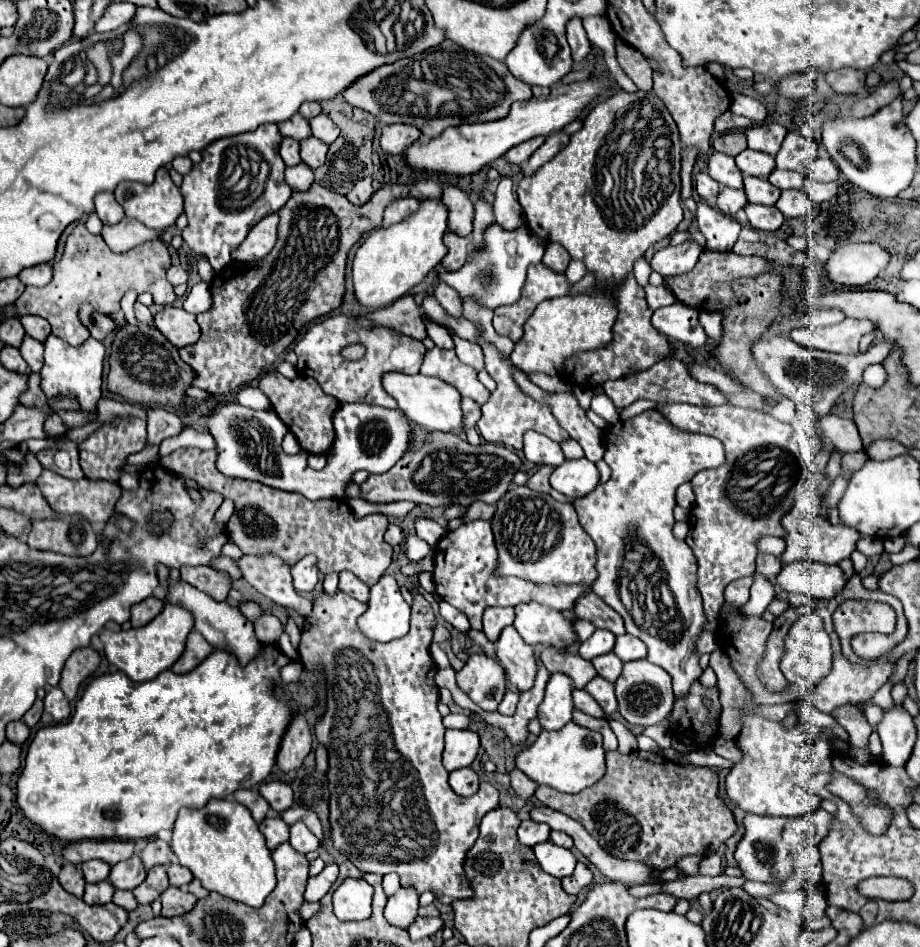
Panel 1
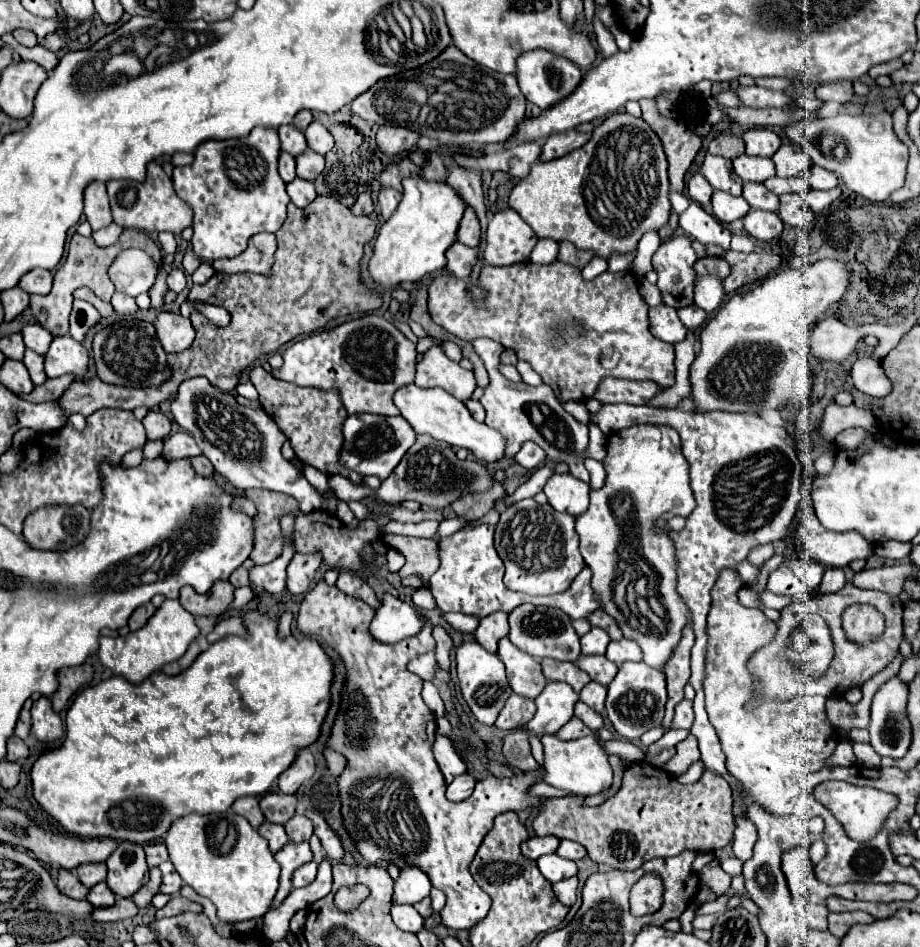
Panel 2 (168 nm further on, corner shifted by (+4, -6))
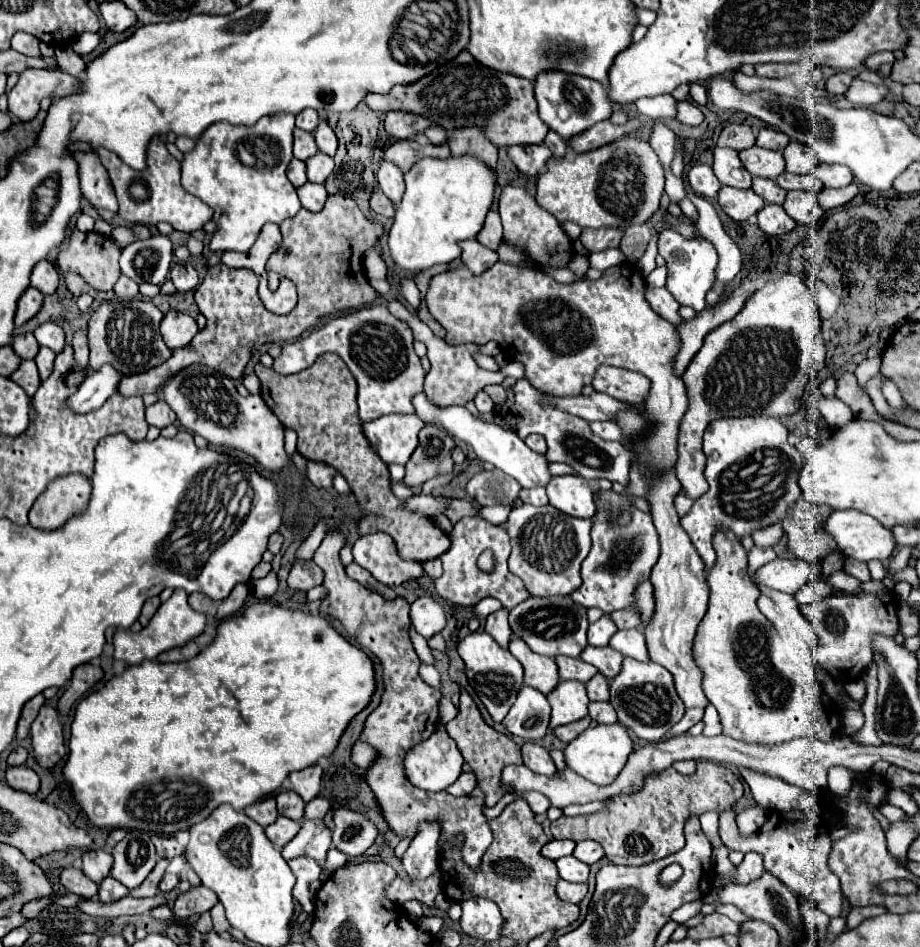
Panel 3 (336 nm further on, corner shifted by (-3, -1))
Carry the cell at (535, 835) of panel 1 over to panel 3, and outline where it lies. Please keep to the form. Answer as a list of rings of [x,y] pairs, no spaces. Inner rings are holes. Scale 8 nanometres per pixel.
[[[551,839],[543,845],[541,849],[541,855],[549,857],[549,859],[559,859],[559,857],[565,857],[565,855],[571,855],[575,849],[575,843],[573,841],[557,841],[557,839]]]

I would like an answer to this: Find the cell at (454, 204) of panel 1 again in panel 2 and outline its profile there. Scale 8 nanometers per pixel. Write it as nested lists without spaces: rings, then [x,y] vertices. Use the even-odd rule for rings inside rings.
[[[470,206],[466,208],[460,228],[458,228],[458,242],[466,244],[470,248],[478,248],[478,244],[480,244],[480,222],[478,222],[474,208],[470,208]]]

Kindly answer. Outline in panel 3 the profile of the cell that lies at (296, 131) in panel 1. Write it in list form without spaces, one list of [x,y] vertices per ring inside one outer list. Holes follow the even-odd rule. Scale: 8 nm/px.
[[[295,129],[293,131],[293,155],[301,161],[309,159],[311,155],[317,153],[317,145],[315,145],[315,139],[311,133],[303,131],[303,129]]]

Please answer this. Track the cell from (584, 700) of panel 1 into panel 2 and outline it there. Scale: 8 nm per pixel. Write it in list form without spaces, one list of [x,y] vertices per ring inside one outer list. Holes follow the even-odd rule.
[[[578,702],[578,704],[576,704],[576,716],[578,716],[590,730],[600,730],[602,724],[604,724],[602,716],[600,716],[596,710],[592,710],[590,706],[586,706],[584,702]]]

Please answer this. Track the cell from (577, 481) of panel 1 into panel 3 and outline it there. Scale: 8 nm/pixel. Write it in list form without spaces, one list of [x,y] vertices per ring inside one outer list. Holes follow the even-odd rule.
[[[581,475],[551,477],[547,483],[547,497],[555,509],[567,515],[583,519],[591,519],[595,515],[593,485]]]

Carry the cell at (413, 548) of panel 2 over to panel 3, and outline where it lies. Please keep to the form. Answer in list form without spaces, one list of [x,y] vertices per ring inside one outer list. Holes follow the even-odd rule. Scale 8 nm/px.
[[[331,353],[321,355],[313,367],[309,367],[297,375],[279,375],[273,369],[265,367],[263,363],[257,363],[255,375],[261,381],[263,401],[269,405],[269,409],[279,417],[279,421],[285,427],[289,427],[297,433],[297,437],[299,437],[297,451],[309,461],[321,461],[321,463],[335,467],[351,485],[351,491],[363,509],[363,519],[359,523],[361,535],[377,533],[377,531],[389,533],[397,543],[399,555],[403,555],[403,559],[407,559],[407,561],[419,561],[419,563],[429,561],[429,559],[437,559],[439,555],[443,555],[449,549],[449,537],[439,527],[435,527],[431,517],[421,515],[421,513],[403,511],[403,507],[401,507],[403,501],[399,501],[391,493],[387,465],[375,455],[375,451],[371,451],[371,445],[367,443],[367,439],[361,431],[361,419],[357,415],[357,383],[353,379],[351,371],[347,369],[347,365],[343,363],[343,359],[339,359],[339,355],[331,355]]]

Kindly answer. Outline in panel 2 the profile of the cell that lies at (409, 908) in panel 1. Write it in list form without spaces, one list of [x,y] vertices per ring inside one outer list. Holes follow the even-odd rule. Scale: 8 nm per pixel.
[[[410,866],[410,868],[400,870],[392,900],[394,900],[394,904],[416,904],[424,896],[430,894],[430,888],[432,888],[432,884],[430,884],[428,876],[420,868]]]

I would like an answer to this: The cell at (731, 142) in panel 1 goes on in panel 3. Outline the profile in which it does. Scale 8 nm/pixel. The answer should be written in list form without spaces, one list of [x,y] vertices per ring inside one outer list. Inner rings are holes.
[[[735,123],[725,125],[725,129],[721,131],[719,141],[717,141],[717,147],[731,147],[735,151],[743,151],[753,145],[755,145],[755,135],[753,135],[751,127],[735,125]]]

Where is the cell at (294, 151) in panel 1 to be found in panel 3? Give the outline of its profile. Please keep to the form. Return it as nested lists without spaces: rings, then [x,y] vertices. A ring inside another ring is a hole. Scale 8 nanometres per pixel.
[[[291,159],[289,169],[287,169],[287,177],[295,187],[301,187],[303,183],[307,183],[307,175],[305,175],[305,163],[301,159]]]

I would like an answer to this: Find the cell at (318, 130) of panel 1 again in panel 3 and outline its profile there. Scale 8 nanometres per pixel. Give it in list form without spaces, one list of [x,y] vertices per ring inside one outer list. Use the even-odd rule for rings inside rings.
[[[321,121],[315,129],[315,141],[317,141],[317,147],[321,153],[333,157],[335,151],[337,151],[337,137],[333,133],[333,129],[327,125],[327,121]]]

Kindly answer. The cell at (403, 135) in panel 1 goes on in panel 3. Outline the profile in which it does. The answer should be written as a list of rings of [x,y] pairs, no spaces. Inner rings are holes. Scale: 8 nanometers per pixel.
[[[389,111],[385,115],[385,131],[399,141],[411,139],[413,135],[423,133],[427,127],[429,123],[421,115],[407,115],[403,111]]]

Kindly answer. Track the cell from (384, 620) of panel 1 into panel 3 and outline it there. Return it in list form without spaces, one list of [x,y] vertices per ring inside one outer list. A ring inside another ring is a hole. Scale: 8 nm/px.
[[[427,595],[419,597],[411,603],[409,617],[411,617],[411,625],[415,627],[415,631],[419,635],[423,635],[425,639],[431,639],[433,635],[441,633],[441,629],[445,627],[443,607]]]

